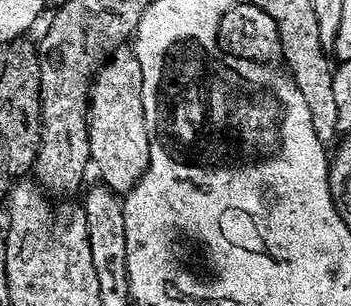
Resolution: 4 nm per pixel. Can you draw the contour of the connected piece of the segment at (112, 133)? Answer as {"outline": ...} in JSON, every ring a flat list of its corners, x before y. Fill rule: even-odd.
{"outline":[[121,48,110,61,96,71,90,83,88,99,88,135,90,136,91,165,100,169,99,181,117,195,123,196,136,187,136,182,148,166,148,129,142,108,142,67,138,64,135,49]]}

